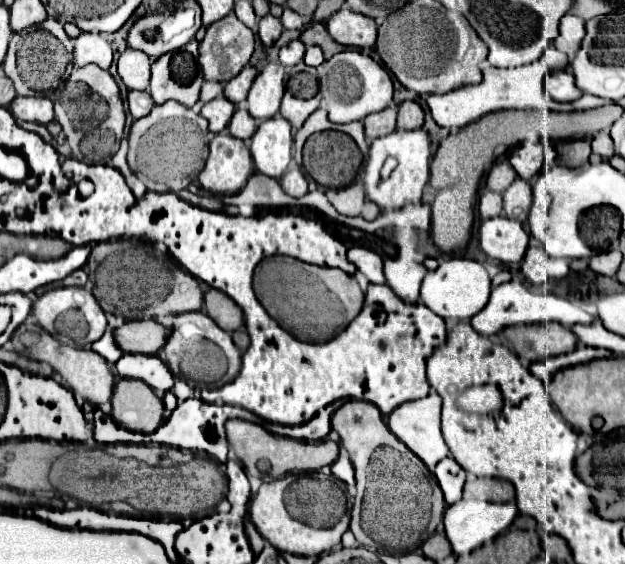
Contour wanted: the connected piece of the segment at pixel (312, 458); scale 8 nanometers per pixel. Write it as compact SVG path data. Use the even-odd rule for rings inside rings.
M230 421L228 423L228 443L234 445L234 453L238 459L244 459L242 463L246 465L254 465L260 469L260 473L268 473L270 477L282 477L286 473L300 473L300 471L316 471L324 465L330 465L336 461L338 457L338 443L334 441L318 441L318 443L306 443L306 441L298 441L298 439L290 439L290 437L278 437L268 433L264 427L248 423L248 421ZM234 423L238 423L238 427L234 427ZM266 463L266 465L262 465Z

